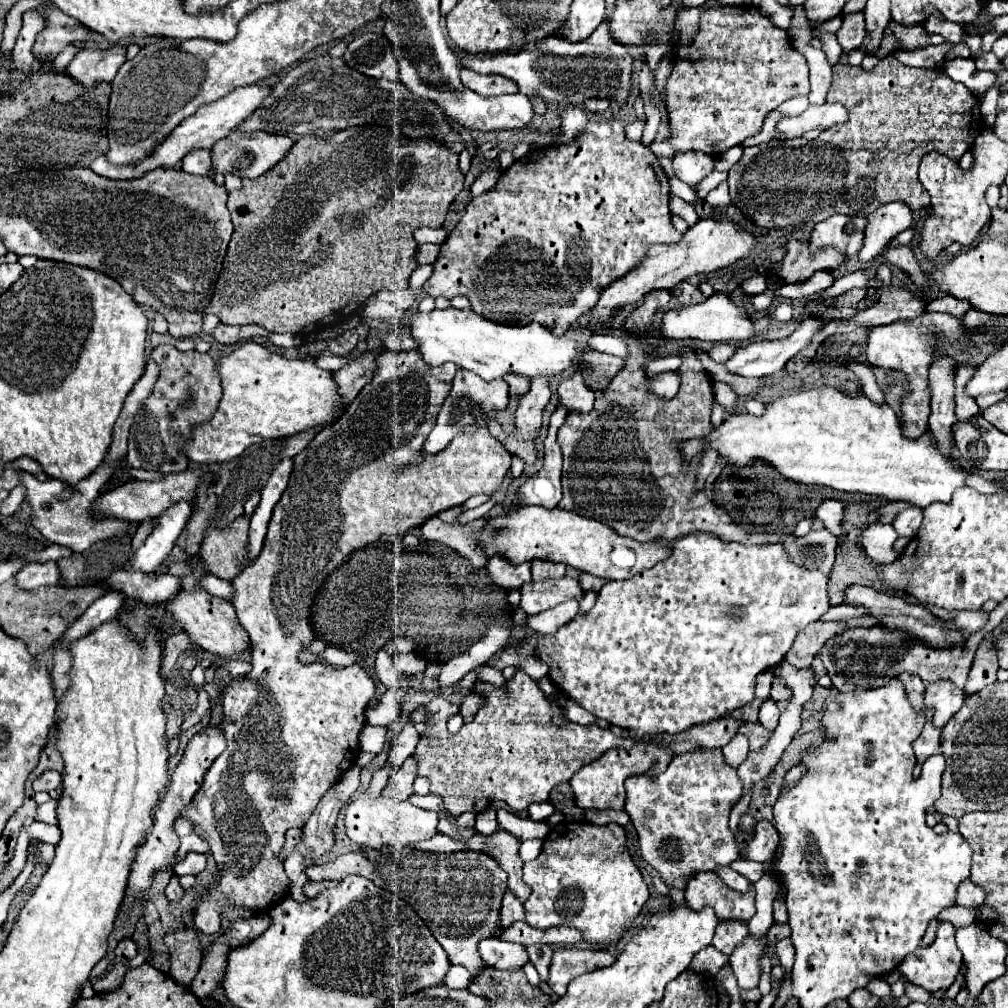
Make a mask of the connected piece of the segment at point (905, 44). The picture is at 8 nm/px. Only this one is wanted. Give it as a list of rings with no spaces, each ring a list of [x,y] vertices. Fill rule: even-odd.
[[[894,20],[888,22],[888,28],[892,30],[892,36],[904,50],[916,50],[922,48],[932,36],[924,30],[924,26],[902,26]]]

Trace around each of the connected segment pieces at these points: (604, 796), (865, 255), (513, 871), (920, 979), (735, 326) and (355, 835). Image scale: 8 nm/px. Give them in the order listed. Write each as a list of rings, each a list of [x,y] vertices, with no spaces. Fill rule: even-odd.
[[[636,744],[628,752],[622,748],[614,748],[604,752],[600,758],[584,764],[576,776],[572,776],[570,786],[574,794],[574,804],[582,810],[624,810],[624,780],[636,774],[650,774],[650,772],[664,772],[664,766],[670,764],[672,752],[664,748],[656,748],[652,744]]]
[[[890,202],[880,206],[872,216],[868,216],[866,224],[866,238],[864,238],[864,248],[860,250],[862,260],[872,260],[876,258],[882,248],[894,238],[896,234],[904,232],[906,228],[912,226],[912,210],[908,204],[900,202]]]
[[[496,830],[492,836],[482,836],[482,834],[474,834],[472,840],[468,840],[468,844],[464,844],[464,850],[478,850],[478,852],[486,852],[492,858],[496,858],[500,862],[500,866],[508,872],[508,890],[518,896],[518,900],[526,902],[530,896],[530,888],[522,882],[522,860],[518,858],[518,848],[520,842],[504,832],[504,830]]]
[[[940,922],[936,940],[930,946],[918,948],[912,956],[906,956],[898,970],[912,984],[922,986],[928,992],[948,988],[962,966],[962,952],[954,942],[954,926]]]
[[[714,292],[702,304],[682,306],[668,310],[662,322],[662,336],[666,338],[698,338],[708,342],[742,342],[754,338],[754,320],[746,314],[746,310],[736,304],[730,294]]]
[[[360,792],[354,796],[354,800],[346,808],[346,834],[350,840],[358,844],[366,844],[368,848],[382,848],[390,846],[394,850],[402,850],[410,842],[430,838],[438,832],[438,814],[430,810],[416,808],[410,804],[410,800],[394,800],[390,796],[380,794],[378,798],[372,798],[370,792]]]

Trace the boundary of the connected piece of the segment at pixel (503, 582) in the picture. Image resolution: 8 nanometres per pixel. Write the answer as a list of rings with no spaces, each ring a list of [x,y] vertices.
[[[492,556],[488,560],[488,576],[496,586],[502,588],[520,588],[524,582],[530,582],[530,562],[524,564],[508,564],[508,560],[500,560],[500,556]]]

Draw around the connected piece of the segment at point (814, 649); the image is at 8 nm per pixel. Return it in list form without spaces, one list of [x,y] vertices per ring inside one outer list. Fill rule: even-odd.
[[[860,616],[860,618],[850,618],[850,620],[842,620],[842,622],[814,622],[810,626],[806,626],[794,640],[792,648],[788,650],[786,658],[792,666],[796,668],[808,668],[812,658],[820,652],[822,644],[832,638],[836,632],[840,632],[846,626],[878,626],[878,620],[868,618],[868,616]]]

